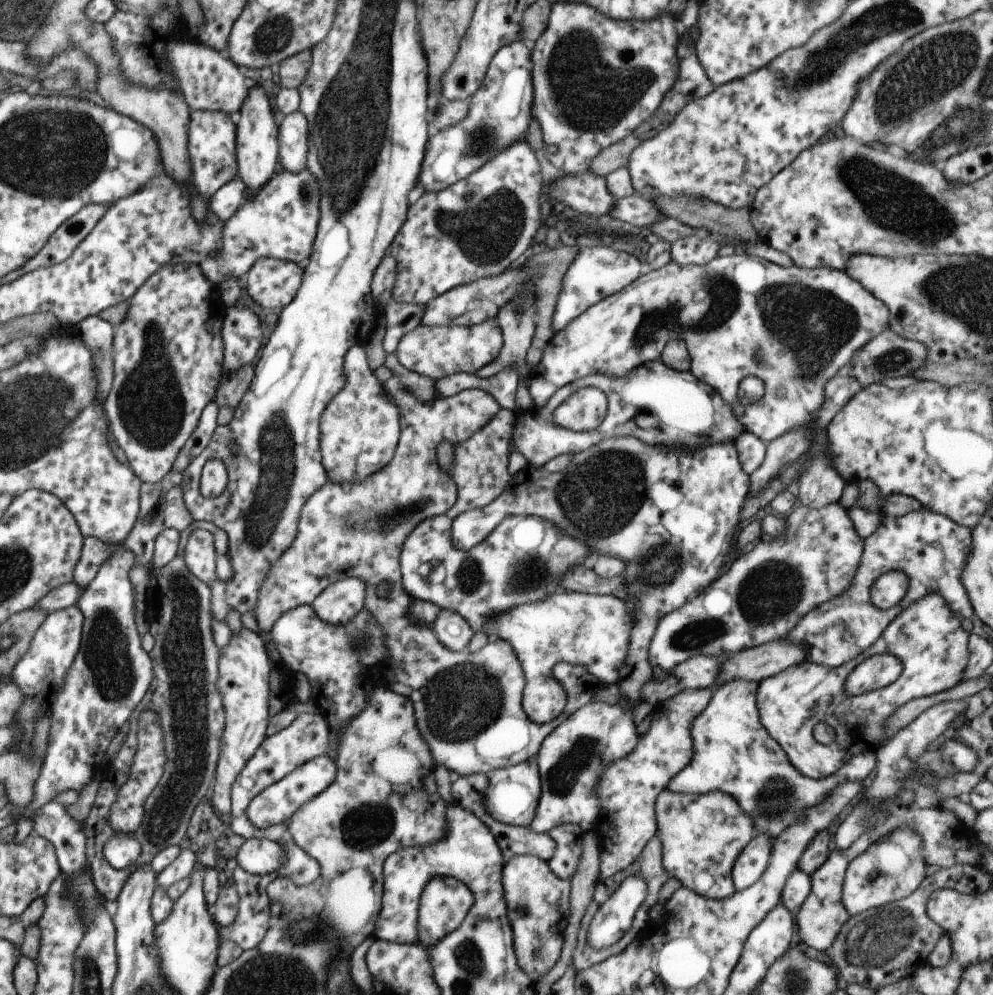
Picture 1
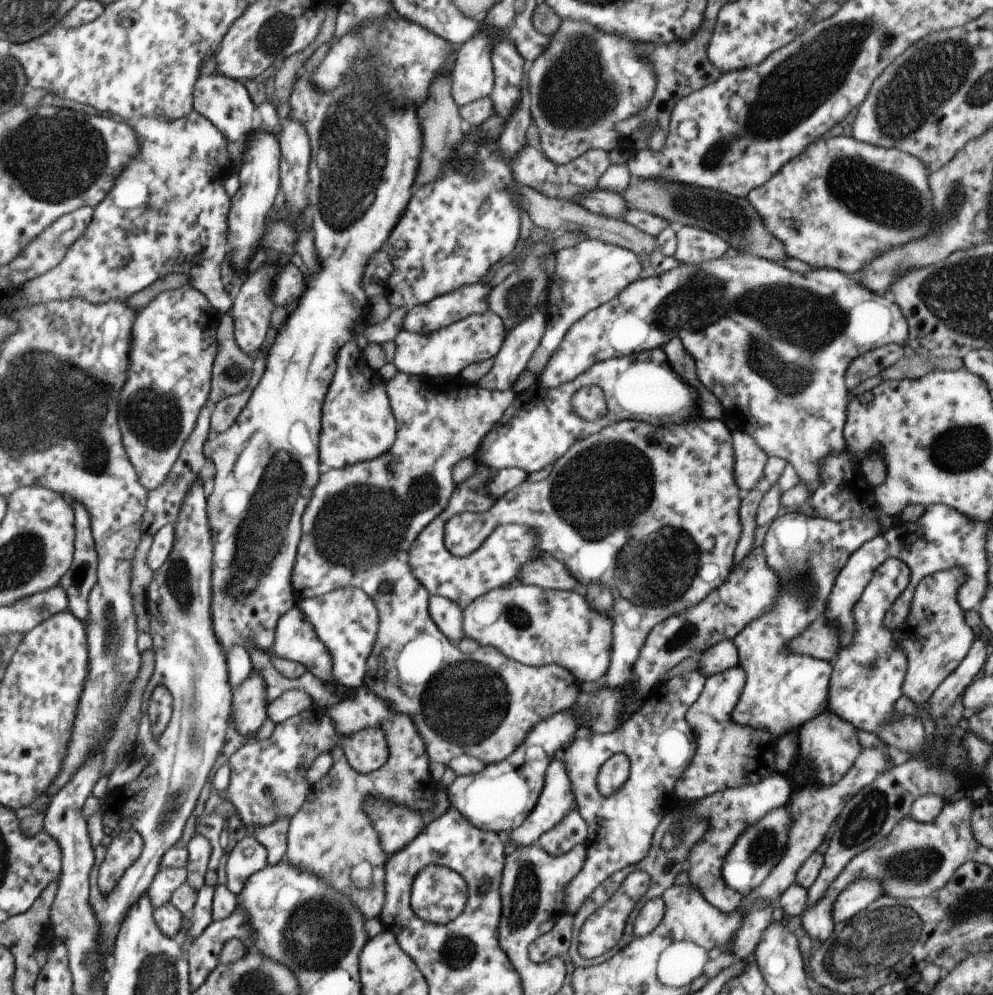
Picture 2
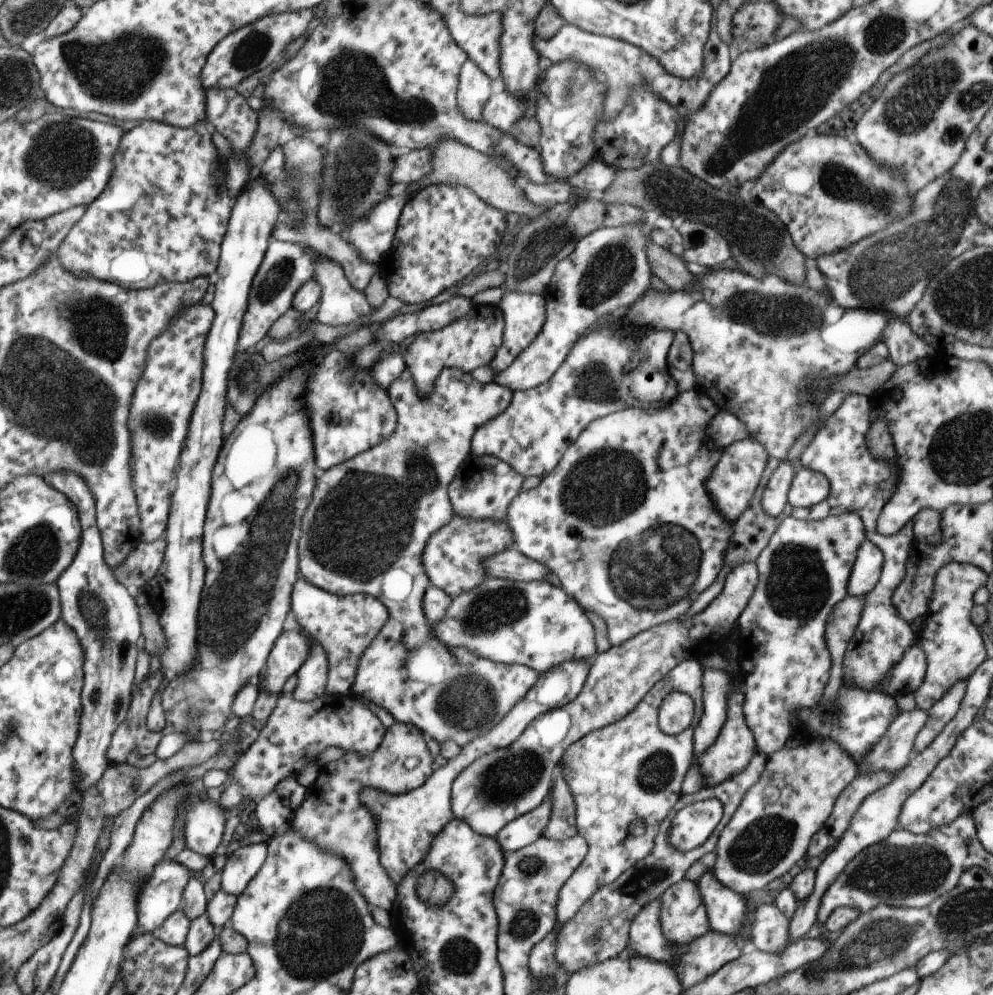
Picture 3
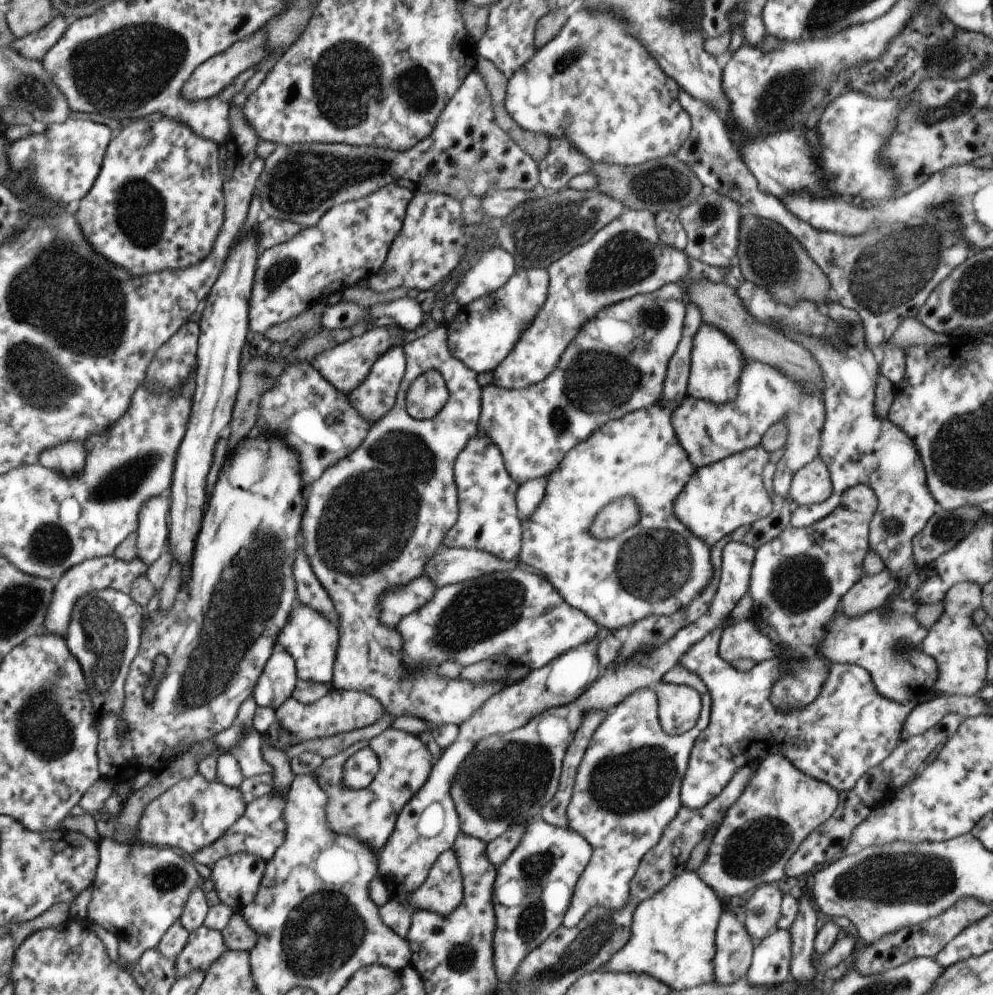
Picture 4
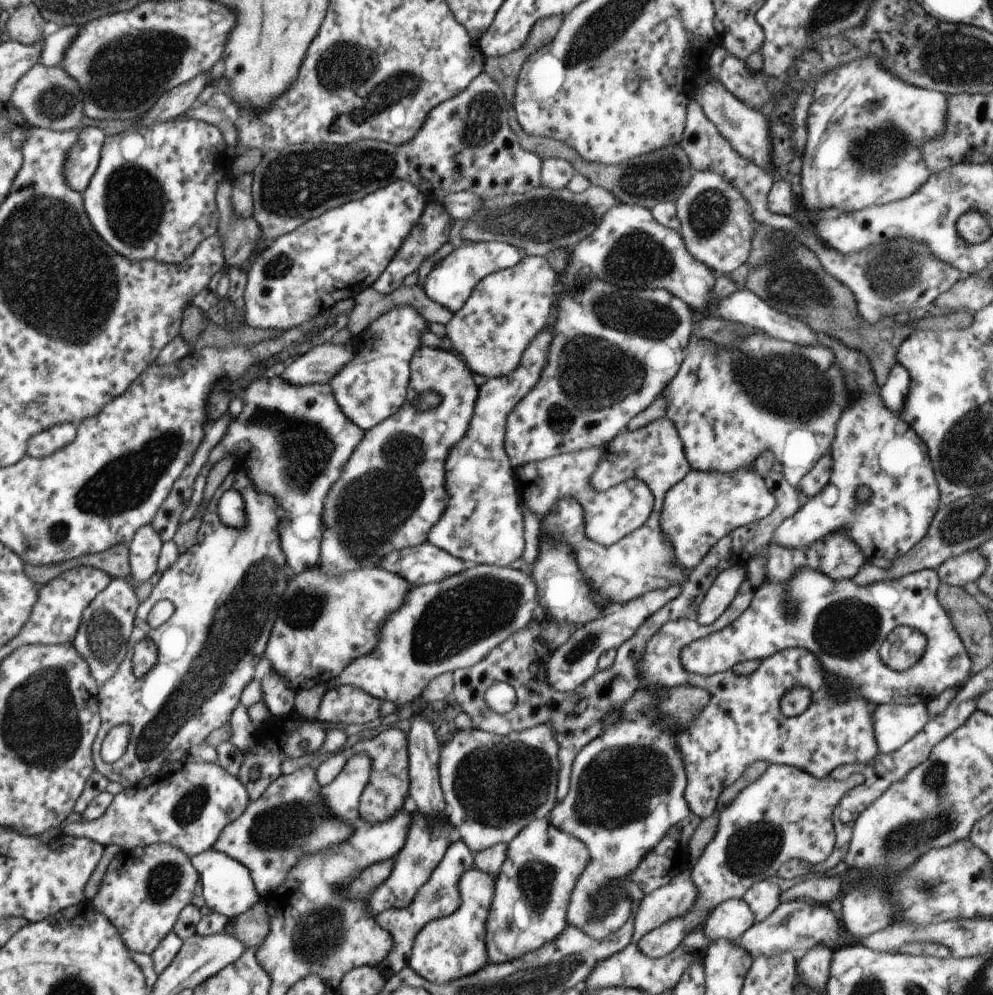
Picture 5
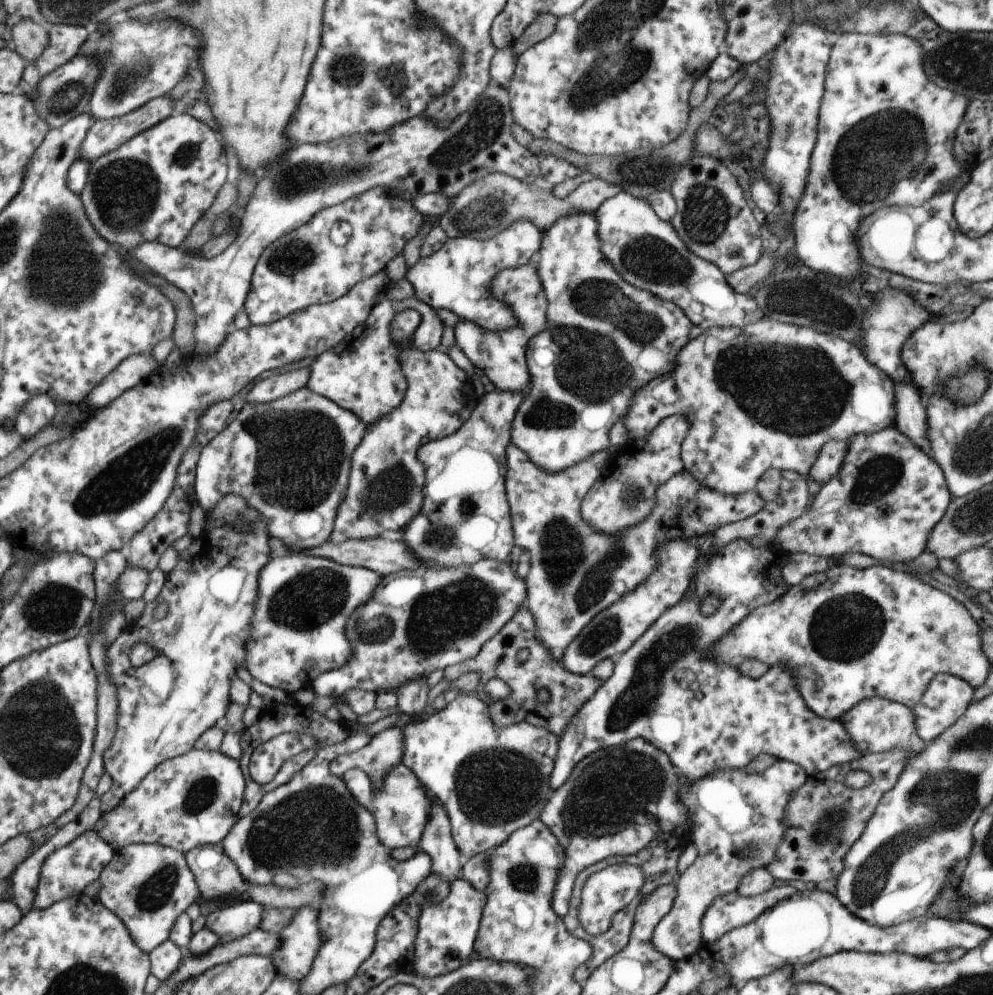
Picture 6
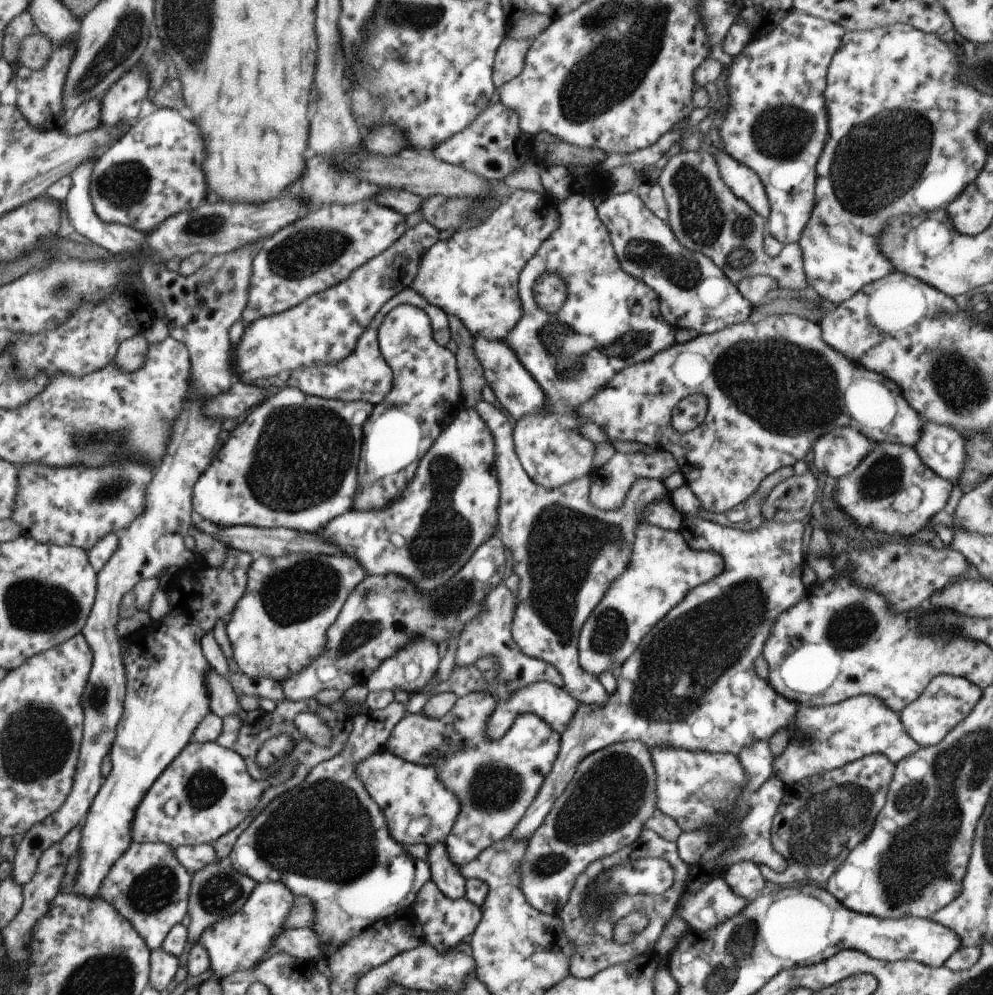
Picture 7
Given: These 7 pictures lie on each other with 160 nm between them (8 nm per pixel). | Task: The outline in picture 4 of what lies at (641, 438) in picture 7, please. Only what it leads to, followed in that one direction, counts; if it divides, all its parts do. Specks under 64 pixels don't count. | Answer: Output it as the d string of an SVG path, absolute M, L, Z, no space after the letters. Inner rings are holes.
M751 359L744 364L745 368L742 368L738 380L737 402L717 406L685 396L682 403L672 410L670 421L679 444L696 470L740 450L759 445L765 430L772 428L777 419L783 419L786 422L786 441L783 455L775 464L771 487L777 496L787 498L793 474L817 456L824 419L822 392L818 389L805 393L802 385L759 361Z

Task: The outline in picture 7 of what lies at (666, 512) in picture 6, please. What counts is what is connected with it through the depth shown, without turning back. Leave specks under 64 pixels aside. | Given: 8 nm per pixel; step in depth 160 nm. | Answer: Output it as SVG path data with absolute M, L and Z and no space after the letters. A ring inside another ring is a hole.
M479 399L473 410L478 413L485 426L492 432L494 440L494 465L498 482L499 498L497 507L498 525L495 536L511 552L511 572L518 576L518 587L514 592L516 605L510 626L510 633L518 649L528 657L550 664L561 675L564 690L577 704L606 703L608 694L596 679L578 665L577 639L581 625L588 619L592 608L601 600L611 583L623 574L628 566L634 532L638 527L638 512L655 498L669 498L671 493L662 481L639 479L625 495L624 503L616 511L599 511L588 501L590 480L588 475L566 482L555 488L535 484L523 470L514 451L511 424L505 414L491 403Z

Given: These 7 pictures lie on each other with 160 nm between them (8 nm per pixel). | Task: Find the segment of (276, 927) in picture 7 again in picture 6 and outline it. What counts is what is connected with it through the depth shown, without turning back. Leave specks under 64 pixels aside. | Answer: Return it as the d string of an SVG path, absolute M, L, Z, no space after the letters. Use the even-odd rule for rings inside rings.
M241 901L230 907L211 911L204 926L215 933L219 943L241 937L259 928L263 906L255 901Z

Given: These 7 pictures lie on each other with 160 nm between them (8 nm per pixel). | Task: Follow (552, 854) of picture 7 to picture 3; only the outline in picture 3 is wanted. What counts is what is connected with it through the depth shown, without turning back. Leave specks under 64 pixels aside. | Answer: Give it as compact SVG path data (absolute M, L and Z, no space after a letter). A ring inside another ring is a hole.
M695 659L681 661L659 682L657 694L646 692L645 696L631 709L627 716L617 722L592 730L570 744L562 754L557 770L568 786L575 807L575 824L578 835L587 845L587 852L581 864L559 889L556 898L557 923L567 922L577 909L599 888L615 880L624 870L645 858L653 846L659 823L681 796L682 780L694 762L692 732L701 713L692 714L690 725L674 735L666 735L658 727L657 696L669 693L702 694L702 666Z

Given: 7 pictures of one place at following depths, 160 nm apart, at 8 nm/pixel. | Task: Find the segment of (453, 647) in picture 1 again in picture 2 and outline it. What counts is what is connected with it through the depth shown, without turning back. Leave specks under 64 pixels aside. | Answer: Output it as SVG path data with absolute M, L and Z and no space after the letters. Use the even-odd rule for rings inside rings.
M429 596L428 613L449 642L457 644L464 637L462 608L458 604L440 596Z

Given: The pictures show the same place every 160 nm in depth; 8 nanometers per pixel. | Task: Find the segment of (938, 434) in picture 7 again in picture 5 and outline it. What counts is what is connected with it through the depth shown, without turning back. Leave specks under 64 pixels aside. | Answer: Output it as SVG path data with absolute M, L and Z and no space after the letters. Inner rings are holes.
M893 363L890 371L887 373L883 386L880 386L878 392L883 404L890 412L897 414L900 411L909 384L908 372L901 364Z

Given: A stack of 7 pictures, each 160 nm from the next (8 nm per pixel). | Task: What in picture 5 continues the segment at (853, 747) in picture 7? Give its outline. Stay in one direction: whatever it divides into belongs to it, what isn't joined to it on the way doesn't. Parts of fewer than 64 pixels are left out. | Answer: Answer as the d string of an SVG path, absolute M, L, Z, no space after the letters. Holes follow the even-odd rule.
M921 703L877 705L872 717L878 752L883 754L903 746L929 719L926 706Z

